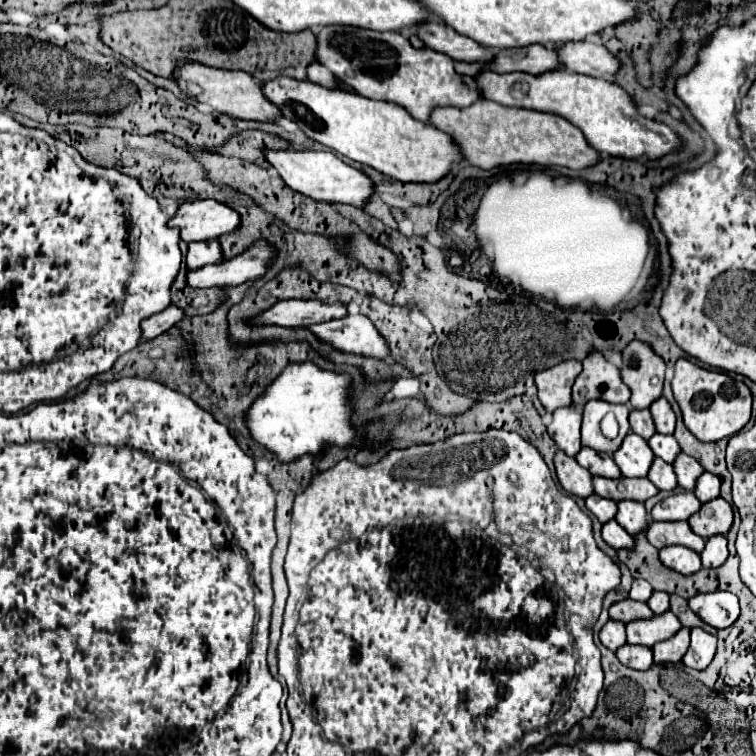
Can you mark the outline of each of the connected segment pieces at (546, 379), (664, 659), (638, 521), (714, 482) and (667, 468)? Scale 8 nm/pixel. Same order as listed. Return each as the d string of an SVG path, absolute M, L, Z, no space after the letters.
M564 361L536 375L538 399L548 413L572 405L572 385L580 371L582 371L580 361Z
M682 627L674 637L654 645L654 663L666 665L666 663L680 663L682 657L686 655L690 643L690 629Z
M620 501L618 503L618 515L616 521L632 535L636 537L638 533L646 533L650 521L648 521L648 513L646 507L638 501Z
M702 473L700 479L698 479L698 485L694 489L694 495L702 503L708 503L708 501L720 497L720 479L714 477L712 473Z
M654 459L652 467L650 467L650 473L648 473L648 479L660 489L660 491L674 491L678 487L678 481L676 481L676 473L672 469L670 463L662 461L662 459Z

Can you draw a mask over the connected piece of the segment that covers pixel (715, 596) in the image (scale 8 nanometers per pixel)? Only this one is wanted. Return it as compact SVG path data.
M714 591L696 595L690 599L690 609L708 625L716 629L726 629L734 625L740 615L738 597L728 591Z

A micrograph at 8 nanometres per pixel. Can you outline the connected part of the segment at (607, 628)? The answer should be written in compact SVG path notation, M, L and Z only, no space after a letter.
M608 621L604 625L604 629L600 631L600 641L602 641L604 647L608 647L612 651L618 651L626 643L624 625L620 625L618 621Z

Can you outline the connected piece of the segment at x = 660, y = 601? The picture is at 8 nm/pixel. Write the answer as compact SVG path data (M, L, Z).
M656 591L656 593L650 597L648 607L650 607L656 615L666 613L666 611L670 609L670 599L668 599L668 593L658 593L658 591Z

